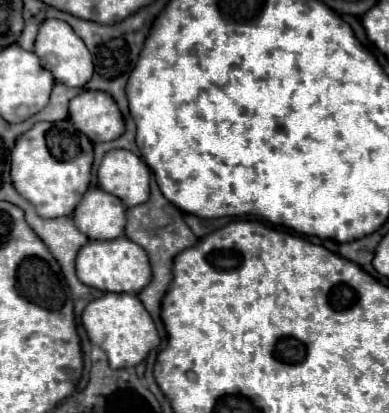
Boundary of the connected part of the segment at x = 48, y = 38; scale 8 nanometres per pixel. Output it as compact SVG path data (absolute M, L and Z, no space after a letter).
M44 20L42 22L36 44L34 44L34 54L40 58L40 62L44 62L44 68L52 72L52 76L58 84L82 88L92 78L94 66L92 66L92 56L90 56L88 48L84 46L82 38L78 38L74 34L74 30L62 20Z

